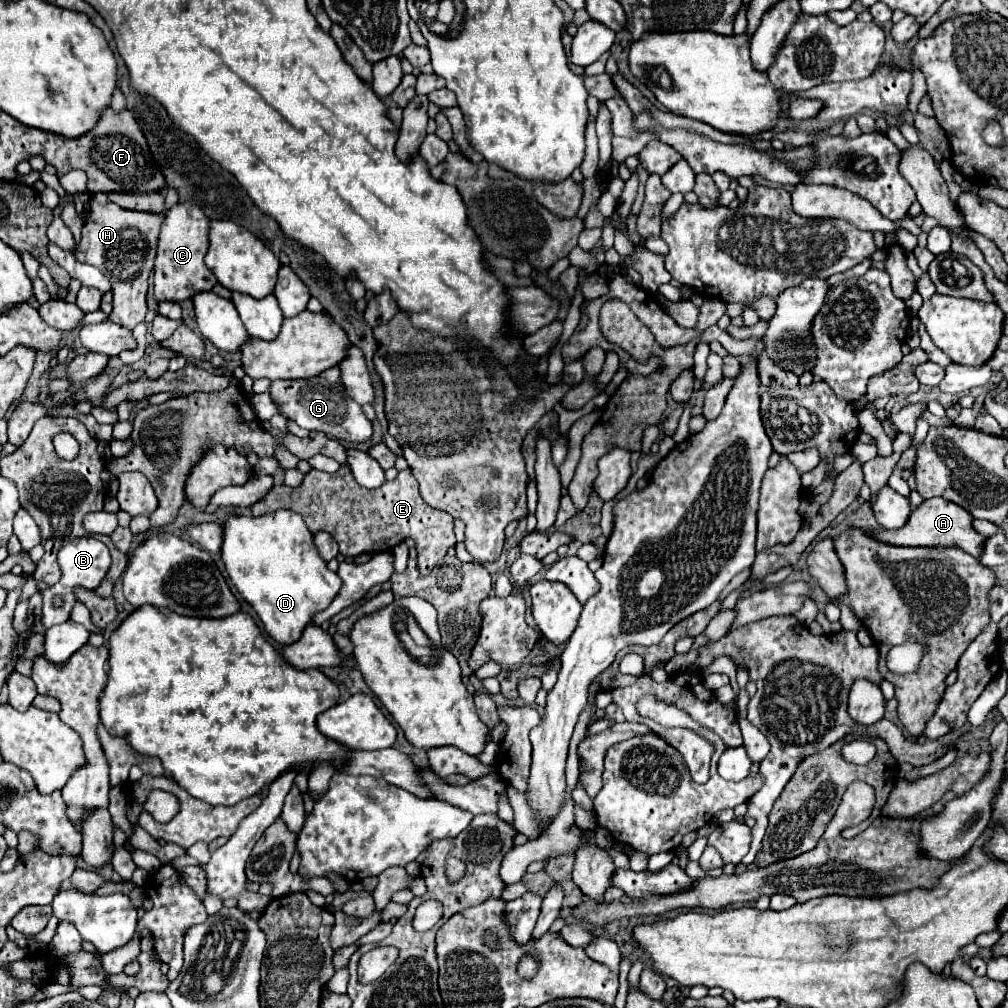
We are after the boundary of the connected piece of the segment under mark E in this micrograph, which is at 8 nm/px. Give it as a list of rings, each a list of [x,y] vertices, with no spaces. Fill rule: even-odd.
[[[341,465],[341,469],[335,473],[311,469],[299,487],[271,487],[271,491],[251,507],[253,515],[277,509],[291,509],[295,513],[301,513],[307,529],[313,533],[331,533],[345,557],[391,551],[405,539],[413,539],[421,575],[429,575],[435,563],[447,555],[447,549],[457,543],[453,533],[453,517],[425,503],[411,469],[399,471],[395,481],[385,481],[377,489],[361,487],[345,465]]]

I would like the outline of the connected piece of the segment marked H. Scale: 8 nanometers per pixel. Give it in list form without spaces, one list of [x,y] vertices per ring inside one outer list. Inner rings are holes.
[[[105,193],[91,195],[87,219],[83,225],[83,237],[75,257],[81,263],[95,265],[111,281],[113,311],[109,315],[109,321],[123,325],[125,329],[133,329],[137,323],[145,319],[147,279],[153,269],[153,261],[157,253],[157,237],[159,237],[163,219],[165,219],[163,213],[123,209],[111,203]]]

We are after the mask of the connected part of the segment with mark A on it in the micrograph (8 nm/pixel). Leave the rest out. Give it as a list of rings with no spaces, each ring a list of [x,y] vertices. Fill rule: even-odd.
[[[933,497],[923,501],[919,507],[915,507],[907,519],[907,523],[901,529],[877,529],[877,531],[867,531],[873,539],[881,543],[891,543],[891,545],[903,545],[903,547],[947,547],[947,545],[957,545],[963,551],[971,553],[973,557],[981,557],[981,537],[973,525],[971,525],[971,515],[961,509],[959,505],[945,501],[943,497]]]

